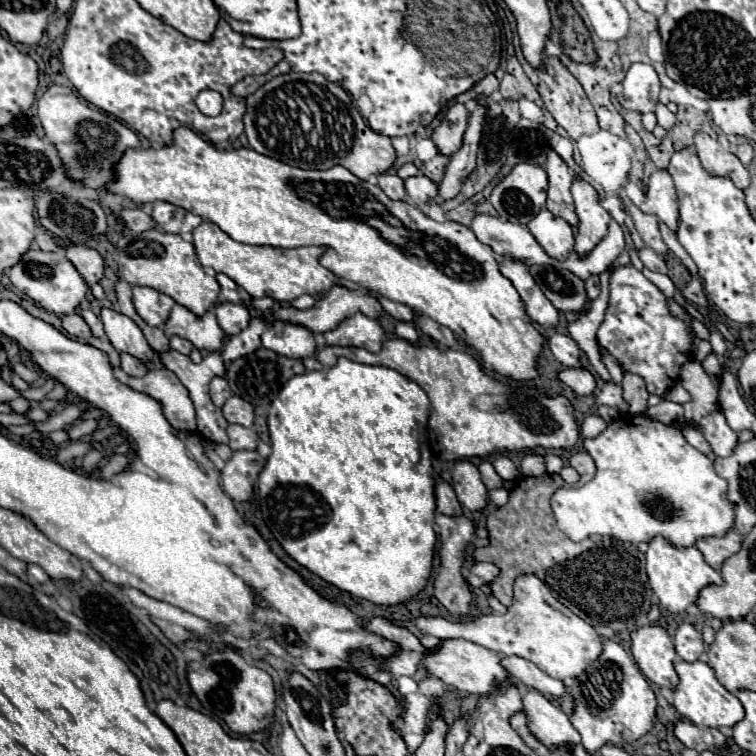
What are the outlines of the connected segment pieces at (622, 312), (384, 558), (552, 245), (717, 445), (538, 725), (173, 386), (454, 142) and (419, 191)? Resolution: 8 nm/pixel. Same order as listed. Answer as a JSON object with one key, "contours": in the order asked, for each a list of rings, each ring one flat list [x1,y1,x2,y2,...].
{"contours":[[[624,265,624,267,616,267,612,271,612,277,610,277,610,301,608,301,604,323,598,329,598,343,610,355,614,355,618,359,618,363,622,365,624,371,638,373,640,377,644,377,646,389,648,389,650,395,664,397,664,393,678,381,680,367,690,359,692,335,688,335,688,331,686,331,686,327,684,327,684,323,680,319,676,319,676,317,672,317,668,313,664,293,652,281,648,281,638,269,634,269,632,265]],[[340,357,332,369,322,371,306,371,302,375,294,375,282,391,278,393,276,401,272,401,270,415,268,415,268,429,270,429,270,443,272,455,268,457,260,477,260,511,270,527,276,541,284,547,284,551,298,561,308,571,316,573,324,581,332,583,334,587,348,591,360,599,368,599,376,605,398,605,412,597,416,597,428,583,434,563,434,547,436,547,436,531,434,531,434,511,436,511,436,497,434,497,434,469,432,469,432,453,426,437,426,421,430,413,430,401,426,393,400,375,394,369,380,367,380,365,362,365,350,359]],[[542,209,528,223,528,231,544,247,544,251,556,261,566,261,570,253,574,253,572,227,564,219,554,217,548,209]],[[722,411,708,413,706,417,702,417,702,421,698,421,698,427,706,435,712,451,718,457,730,457,730,453,734,453,738,445,738,433,730,429]],[[526,689,522,695,522,703,528,715,530,733,546,747,580,745,578,731,570,725,568,715,560,711,556,705,552,705,540,691]],[[168,369,148,371,144,377,128,379,128,387,154,397,164,411,164,417,178,431,196,431,196,413,186,387]],[[454,103,444,121,440,123,440,127,434,129,432,141,438,145,440,153,444,155,452,155,462,147,462,139,464,139,464,131,468,125,468,109,464,103]],[[424,175,408,177,408,179,404,181,404,185,406,185,406,193,408,193,418,205,426,203,428,199,434,199,436,193,438,193,438,187,436,187,428,177,424,177]]]}

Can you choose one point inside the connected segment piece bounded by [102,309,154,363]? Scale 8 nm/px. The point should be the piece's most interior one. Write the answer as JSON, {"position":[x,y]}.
{"position":[123,333]}

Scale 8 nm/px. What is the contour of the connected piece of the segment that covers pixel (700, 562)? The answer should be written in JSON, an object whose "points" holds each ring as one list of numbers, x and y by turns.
{"points":[[654,537,646,551,646,571,650,579,650,587,660,599,660,605,666,607,670,613,684,613,688,607,698,601,698,593,706,585,722,585,722,575,712,569,698,547,674,547,664,537]]}

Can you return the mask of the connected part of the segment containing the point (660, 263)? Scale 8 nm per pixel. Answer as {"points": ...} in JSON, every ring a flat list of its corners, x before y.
{"points":[[644,247,638,251,644,267,648,267,650,271,658,271,658,273,666,273,666,261,664,257,660,257,658,253,654,253,654,249,650,247]]}

